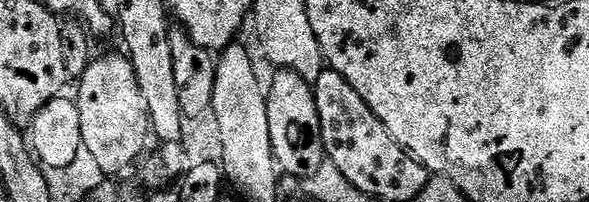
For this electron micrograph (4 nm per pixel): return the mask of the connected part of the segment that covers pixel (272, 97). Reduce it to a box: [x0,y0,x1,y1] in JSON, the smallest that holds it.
[267,69,326,179]

